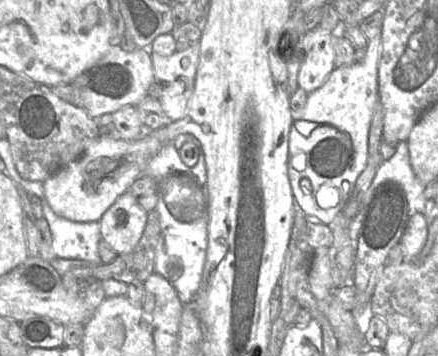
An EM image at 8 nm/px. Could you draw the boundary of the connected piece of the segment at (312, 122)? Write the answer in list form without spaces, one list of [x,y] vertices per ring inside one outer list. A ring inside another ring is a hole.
[[[380,35],[368,41],[362,62],[335,67],[323,85],[310,93],[304,109],[294,114],[289,133],[288,177],[296,203],[307,216],[330,224],[348,204],[353,187],[365,169],[368,159],[370,125],[378,101],[378,63]]]

